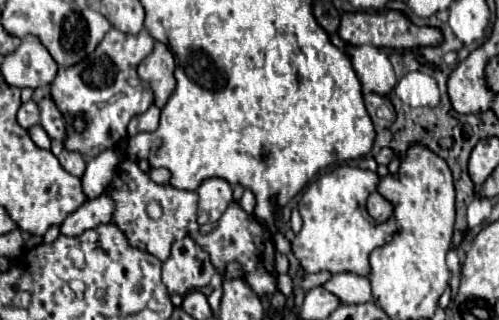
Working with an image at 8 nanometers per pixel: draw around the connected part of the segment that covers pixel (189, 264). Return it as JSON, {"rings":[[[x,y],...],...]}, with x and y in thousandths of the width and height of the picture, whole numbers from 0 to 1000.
{"rings":[[[383,741],[351,753],[343,803],[327,822],[327,884],[343,922],[371,922],[383,903],[403,903],[419,891],[427,859],[431,841],[415,791]]]}

